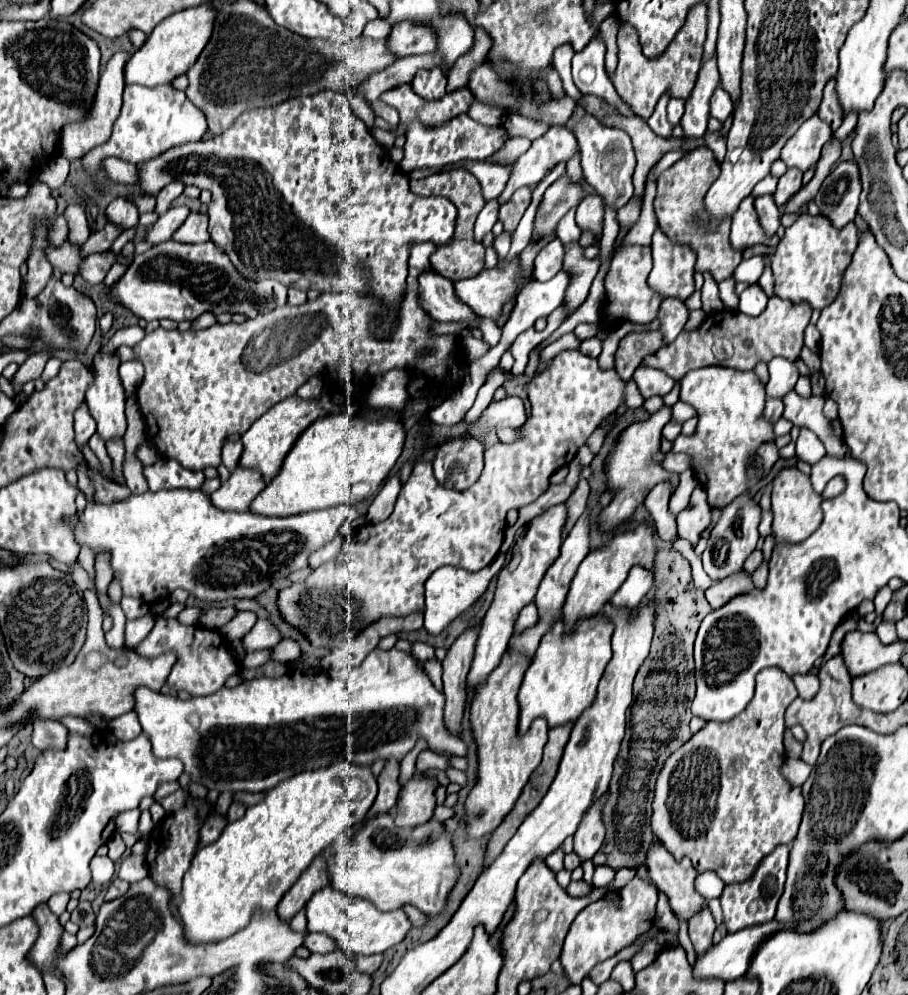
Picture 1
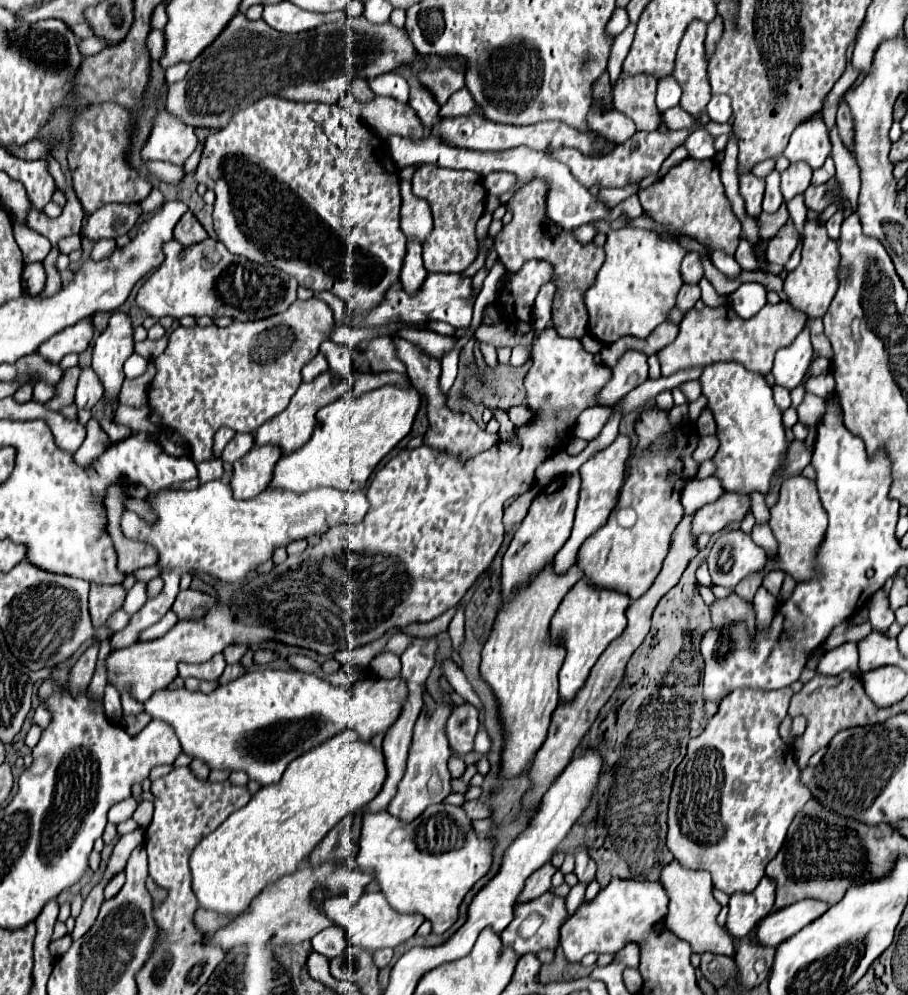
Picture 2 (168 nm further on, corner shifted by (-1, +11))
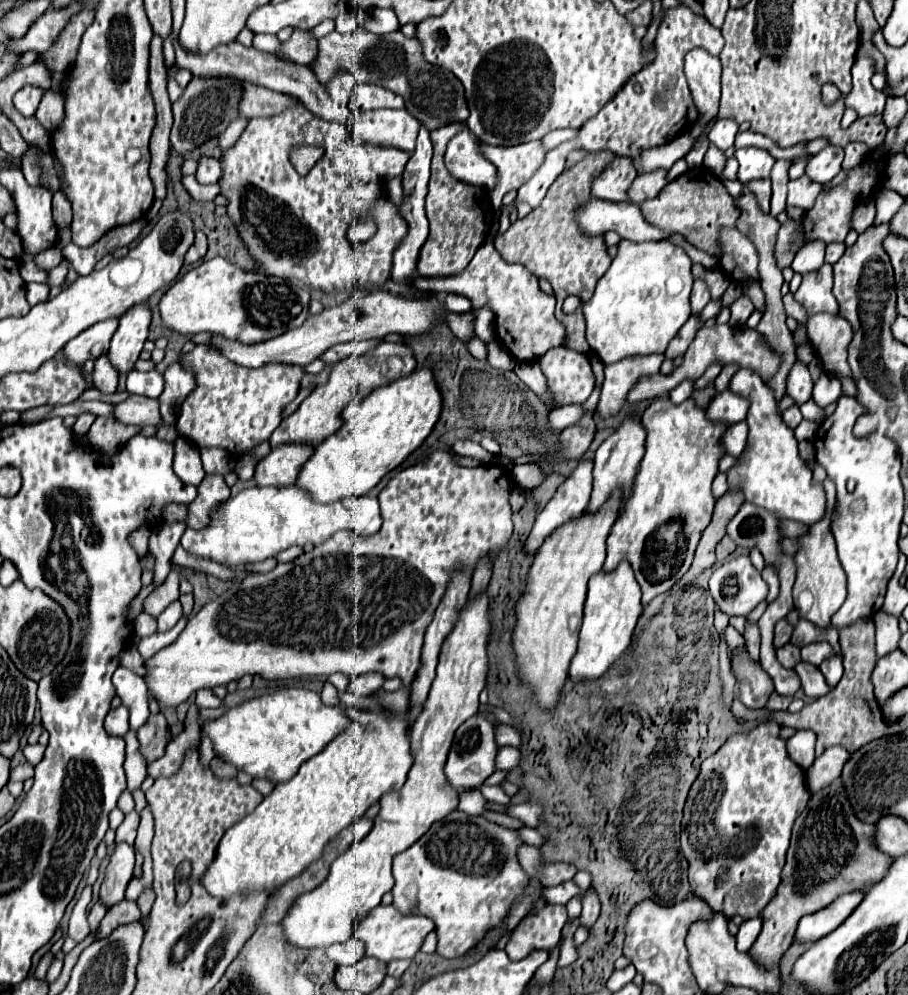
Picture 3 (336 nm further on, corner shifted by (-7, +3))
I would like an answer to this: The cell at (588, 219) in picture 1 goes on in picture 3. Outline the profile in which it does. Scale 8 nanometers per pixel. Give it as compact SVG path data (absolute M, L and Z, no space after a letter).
M655 169L651 173L643 173L633 181L633 185L629 189L629 199L631 199L631 203L641 203L645 199L653 199L653 197L657 197L657 193L661 193L661 189L665 185L667 185L665 169Z

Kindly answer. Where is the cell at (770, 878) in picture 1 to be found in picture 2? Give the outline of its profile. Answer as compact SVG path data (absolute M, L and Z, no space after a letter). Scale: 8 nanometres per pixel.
M763 875L763 881L751 891L751 893L731 893L729 897L729 917L727 917L727 931L735 937L745 937L751 933L751 929L755 927L755 923L765 917L767 913L771 913L775 905L775 885L771 885L771 881L767 881L767 875Z

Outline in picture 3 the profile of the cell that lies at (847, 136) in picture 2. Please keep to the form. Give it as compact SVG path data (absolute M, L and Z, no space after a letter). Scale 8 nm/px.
M849 143L845 147L845 159L843 159L843 169L853 169L861 165L869 157L869 147L865 143Z

